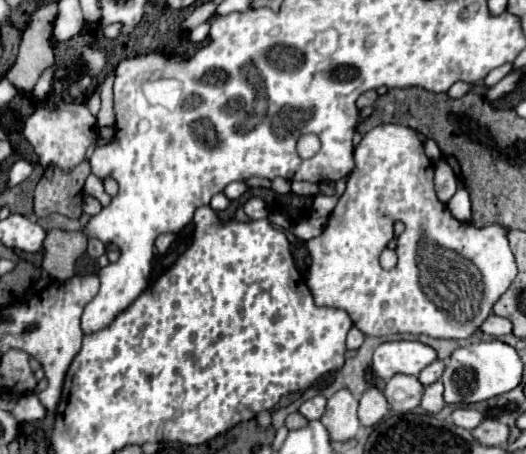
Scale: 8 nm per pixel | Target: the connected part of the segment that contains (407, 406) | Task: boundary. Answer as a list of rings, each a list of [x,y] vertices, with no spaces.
[[[394,374],[384,388],[384,396],[396,412],[410,412],[420,404],[424,386],[416,376]]]

